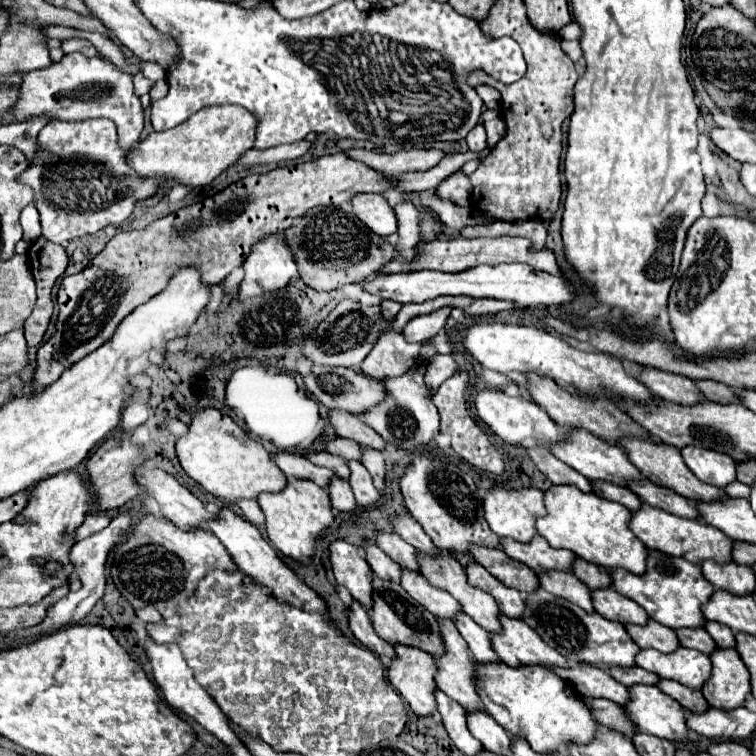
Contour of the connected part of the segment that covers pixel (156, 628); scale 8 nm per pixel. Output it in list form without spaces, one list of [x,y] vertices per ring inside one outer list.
[[[147,624],[147,634],[155,642],[167,644],[167,642],[175,642],[175,638],[181,634],[181,630],[173,628],[173,626],[167,626],[167,624]]]

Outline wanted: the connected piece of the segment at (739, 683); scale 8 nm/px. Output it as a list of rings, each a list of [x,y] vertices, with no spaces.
[[[717,648],[711,656],[713,674],[701,688],[709,706],[717,710],[735,710],[745,704],[749,694],[749,670],[735,650]]]

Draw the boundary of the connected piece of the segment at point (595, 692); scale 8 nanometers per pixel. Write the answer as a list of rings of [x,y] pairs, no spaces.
[[[581,666],[581,668],[565,668],[553,670],[565,682],[577,686],[577,692],[589,698],[607,698],[617,704],[629,702],[629,688],[609,676],[605,670],[597,670],[597,666]]]

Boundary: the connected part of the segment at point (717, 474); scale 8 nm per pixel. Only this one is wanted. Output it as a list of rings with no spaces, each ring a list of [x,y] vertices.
[[[687,446],[685,450],[681,450],[681,456],[701,482],[725,488],[727,484],[737,480],[737,466],[733,458],[729,458],[729,454],[717,454],[715,450],[697,450],[693,446]]]

